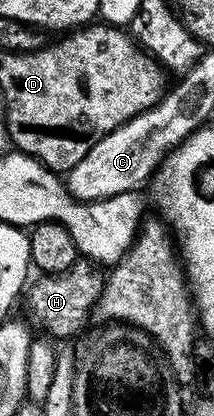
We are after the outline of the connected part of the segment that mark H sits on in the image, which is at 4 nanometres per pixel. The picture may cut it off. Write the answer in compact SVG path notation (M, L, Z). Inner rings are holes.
M86 258L77 259L74 266L58 276L41 275L33 285L27 287L28 306L33 318L45 329L49 337L70 338L80 331L88 314L95 309L104 292L105 275L103 271Z

